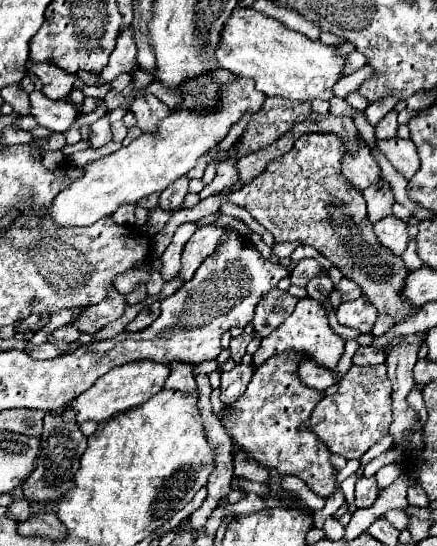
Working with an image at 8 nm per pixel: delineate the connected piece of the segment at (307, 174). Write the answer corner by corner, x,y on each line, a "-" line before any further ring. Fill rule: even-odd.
303,134
285,156
269,162
265,170
241,190
209,196
189,210
183,208
173,212
167,226
151,240
153,256
159,258
165,252
179,224
201,220
217,212
221,202
227,200
249,210
251,216
267,232
271,232
277,242
299,240
301,244
313,246
327,260
331,260
345,278
357,282
363,288
363,294
377,306
381,314
387,312
395,316
395,320
405,318
407,314
417,310
399,298
407,268
401,258
379,246
373,234
373,224
367,220
363,194
353,186
349,178
343,176
341,164
345,154
347,150
337,134

